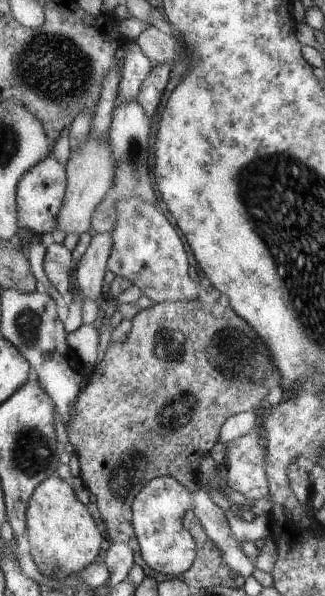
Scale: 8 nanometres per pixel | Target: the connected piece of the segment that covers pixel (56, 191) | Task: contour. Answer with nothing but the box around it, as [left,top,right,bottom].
[17,155,68,236]

